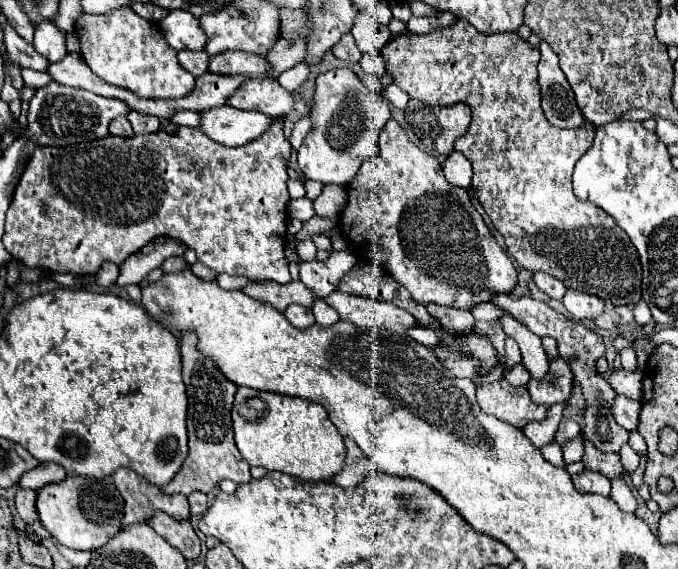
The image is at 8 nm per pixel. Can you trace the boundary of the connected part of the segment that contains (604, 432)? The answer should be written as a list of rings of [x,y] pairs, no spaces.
[[[496,296],[494,304],[508,310],[518,322],[526,324],[534,334],[538,336],[554,336],[558,342],[558,352],[562,358],[570,360],[572,372],[574,372],[574,380],[582,386],[584,390],[584,398],[588,400],[588,408],[584,412],[584,434],[588,436],[588,440],[602,452],[620,452],[620,448],[630,440],[630,432],[624,430],[622,426],[618,426],[610,414],[610,402],[616,396],[616,392],[612,390],[612,386],[596,372],[596,360],[600,356],[604,356],[604,340],[602,336],[598,336],[594,330],[558,314],[556,310],[552,310],[548,304],[538,302],[530,296],[524,298],[514,298],[514,296]]]

